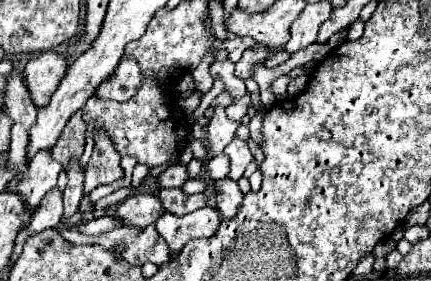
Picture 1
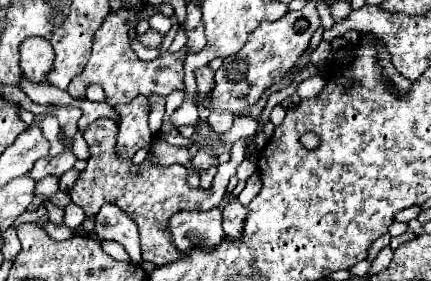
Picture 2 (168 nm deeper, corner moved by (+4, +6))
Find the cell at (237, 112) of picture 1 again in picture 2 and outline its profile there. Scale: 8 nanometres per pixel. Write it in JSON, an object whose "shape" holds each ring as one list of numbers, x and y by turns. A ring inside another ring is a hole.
{"shape":[[210,113,210,117,208,117,208,125,212,127,212,131,214,133,218,133,218,135,222,135,222,133,226,133,230,127,232,127,232,121,234,121,234,117,232,117,232,113]]}

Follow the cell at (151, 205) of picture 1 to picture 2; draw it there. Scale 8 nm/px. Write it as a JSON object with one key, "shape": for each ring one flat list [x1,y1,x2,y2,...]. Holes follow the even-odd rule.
{"shape":[[104,205,104,209,100,209,100,213,96,215,94,231,98,235,98,241,116,241,126,249,136,265,142,263,138,227,126,213,122,213,122,209,118,209,116,205]]}

